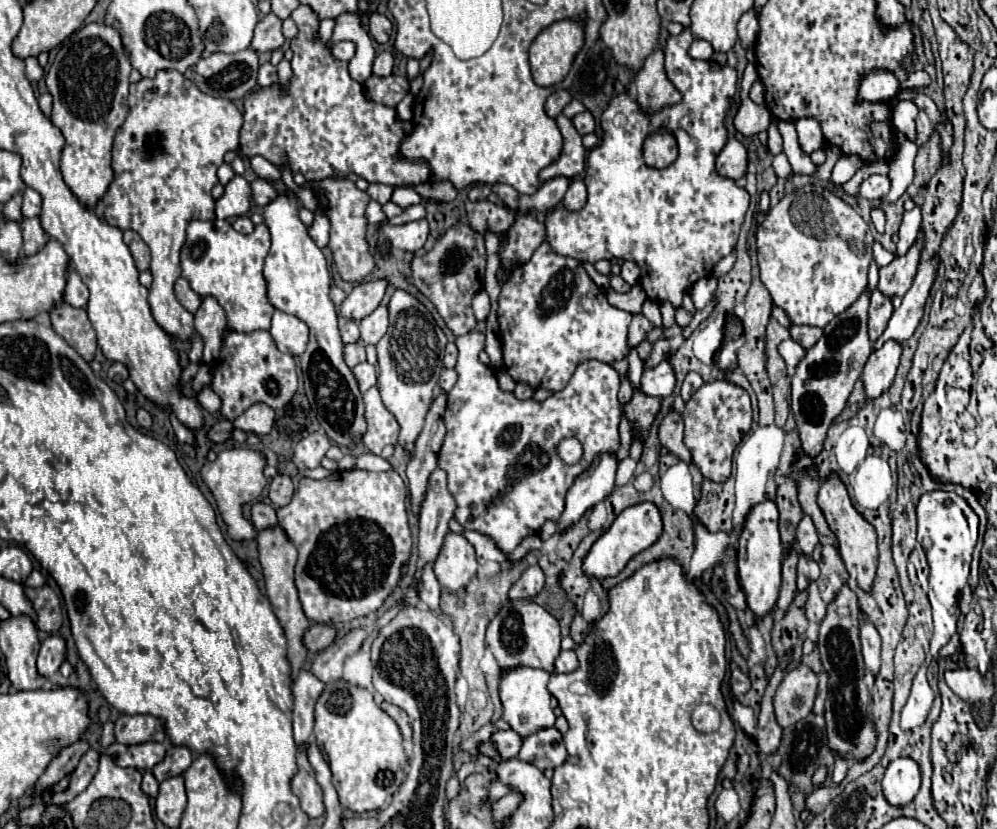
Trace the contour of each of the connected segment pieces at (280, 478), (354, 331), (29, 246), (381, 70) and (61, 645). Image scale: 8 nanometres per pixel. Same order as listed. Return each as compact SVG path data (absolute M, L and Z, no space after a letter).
M276 475L270 481L270 495L268 497L276 507L288 505L292 495L294 495L294 485L292 485L292 479L288 475Z
M348 321L348 323L340 329L340 335L342 335L342 341L344 341L344 343L356 343L356 341L360 339L360 329L358 329L358 323Z
M38 217L22 219L20 227L22 227L22 235L24 235L24 247L22 247L22 253L24 255L32 255L32 253L40 251L44 247L44 243L50 239L46 235L46 231L42 229Z
M382 51L380 55L376 55L374 75L388 77L388 75L392 75L392 67L394 67L394 59L392 59L392 55L388 51Z
M50 635L38 653L38 671L44 677L52 677L58 667L66 661L68 651L66 651L66 641L60 635Z

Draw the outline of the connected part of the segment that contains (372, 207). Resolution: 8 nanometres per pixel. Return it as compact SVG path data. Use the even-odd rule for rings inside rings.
M370 201L370 203L368 203L368 207L366 207L366 217L368 217L368 221L370 221L372 225L376 225L376 227L386 221L386 217L384 217L384 213L382 213L382 205L380 205L378 201Z

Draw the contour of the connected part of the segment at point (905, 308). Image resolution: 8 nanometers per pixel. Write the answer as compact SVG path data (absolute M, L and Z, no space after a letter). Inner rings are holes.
M936 255L920 261L916 279L914 279L912 287L906 291L906 295L902 297L900 307L894 309L892 319L888 321L886 331L880 335L880 339L874 345L876 349L882 347L882 343L888 341L888 339L894 339L898 343L904 343L906 339L912 337L912 333L916 331L916 327L918 327L918 323L922 319L924 305L926 305L926 299L930 295L930 287L932 287L932 283L936 279L938 263L940 261L938 261Z

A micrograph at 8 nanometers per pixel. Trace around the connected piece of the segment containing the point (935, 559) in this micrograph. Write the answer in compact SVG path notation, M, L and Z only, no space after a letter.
M930 491L930 493L924 493L916 506L916 517L917 541L924 547L926 557L928 557L928 565L930 565L930 591L928 591L928 599L932 603L932 613L934 613L934 637L930 641L930 655L934 657L938 653L938 649L944 647L950 641L950 637L956 633L956 621L960 617L958 601L960 601L962 589L967 584L970 573L972 554L979 536L979 518L970 509L970 505L960 495L956 495L954 491Z

